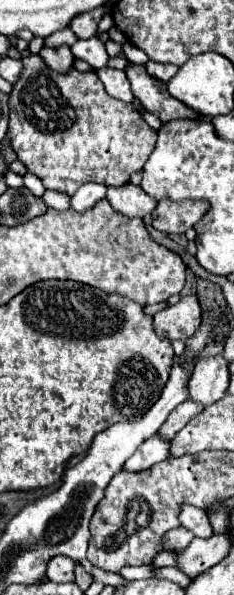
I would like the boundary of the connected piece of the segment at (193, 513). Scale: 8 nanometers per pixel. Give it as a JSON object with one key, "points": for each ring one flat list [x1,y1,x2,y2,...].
{"points":[[183,505,179,521,183,527,187,527,195,537,211,537,213,527,207,519,207,513,203,509,197,509,193,505]]}

